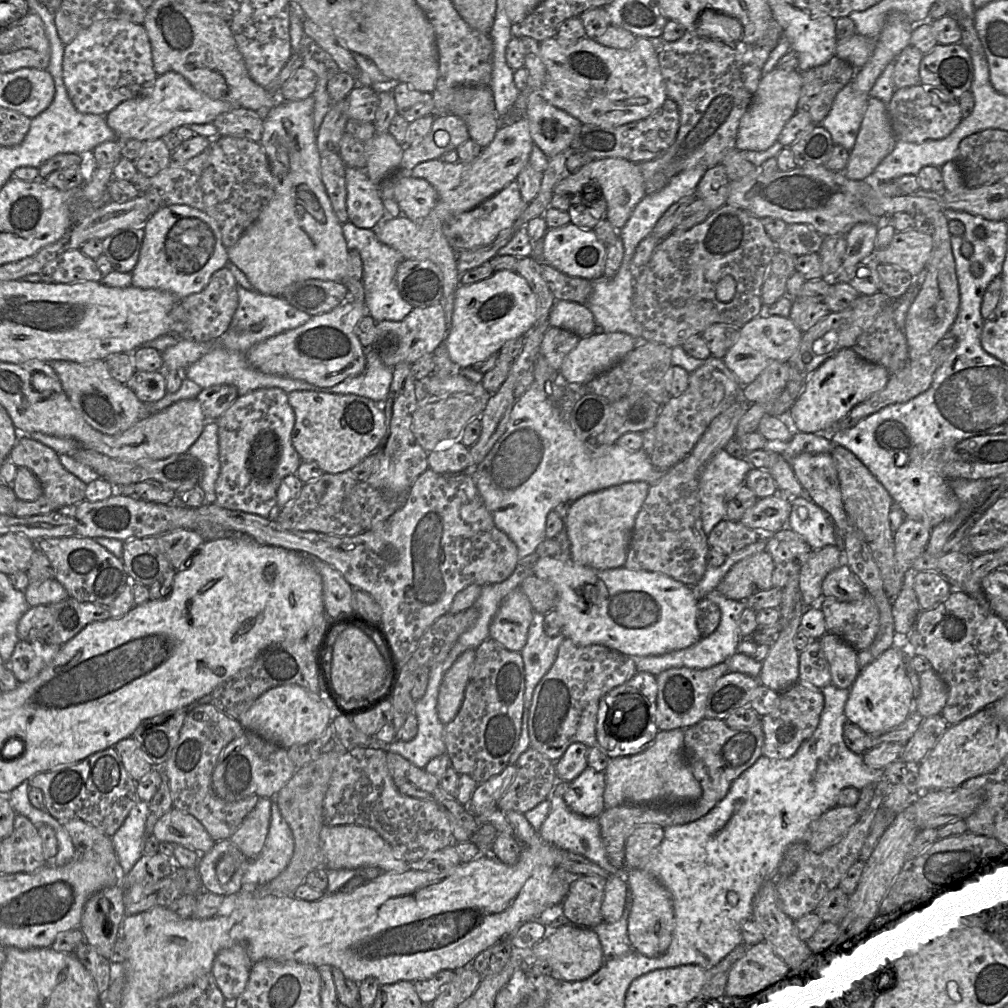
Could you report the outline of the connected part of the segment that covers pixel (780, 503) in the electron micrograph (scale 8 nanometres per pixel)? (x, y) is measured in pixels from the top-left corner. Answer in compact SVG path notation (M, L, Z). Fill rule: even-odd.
M776 493L758 499L742 516L740 522L744 526L755 530L761 536L772 535L786 527L791 507L790 499Z

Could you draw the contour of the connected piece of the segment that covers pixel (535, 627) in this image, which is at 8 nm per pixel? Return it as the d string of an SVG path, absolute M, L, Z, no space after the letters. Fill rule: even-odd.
M534 613L534 618L528 630L527 643L520 652L525 672L524 708L520 738L511 755L509 764L515 764L520 755L530 747L528 719L533 692L554 664L559 646L566 638L563 633L555 637L548 636L544 630L544 619L545 614Z

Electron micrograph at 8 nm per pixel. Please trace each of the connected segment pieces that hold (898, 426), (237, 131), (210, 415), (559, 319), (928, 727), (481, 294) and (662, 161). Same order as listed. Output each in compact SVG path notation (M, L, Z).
M893 420L883 422L878 426L875 436L881 447L896 455L897 466L906 466L921 456L921 447L915 443L901 422Z
M235 107L218 115L212 123L219 135L260 142L263 132L263 113Z
M221 384L203 389L196 397L208 421L216 421L239 397L233 385Z
M565 300L555 301L548 322L551 327L571 331L580 338L592 335L596 327L594 316L585 304Z
M941 714L924 717L915 734L904 745L900 760L919 764L940 740L948 726Z
M500 270L485 280L462 285L455 292L452 324L445 343L451 361L457 368L472 367L499 352L508 342L524 336L537 323L537 301L527 281L515 271Z
M714 10L703 11L695 32L686 31L677 41L666 42L658 54L661 73L669 99L678 106L680 124L672 146L660 157L638 163L646 195L662 190L670 180L696 165L711 168L736 148L736 137L742 116L749 108L762 69L783 36L774 17L762 38L756 43L725 43L721 23L731 16Z

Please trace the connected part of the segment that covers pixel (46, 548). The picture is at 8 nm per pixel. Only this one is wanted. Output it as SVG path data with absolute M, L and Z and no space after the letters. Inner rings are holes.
M87 537L43 538L36 542L54 569L54 579L67 590L70 598L109 606L129 584L121 559Z

